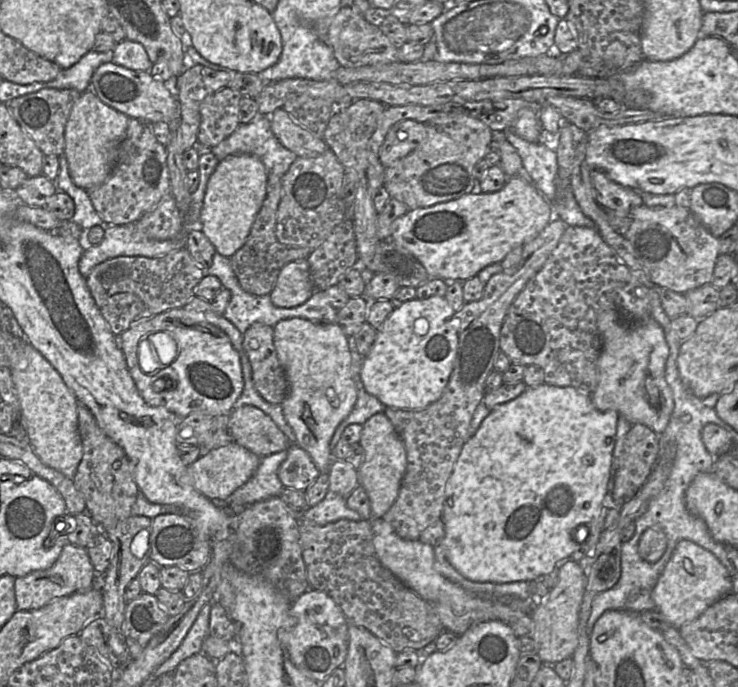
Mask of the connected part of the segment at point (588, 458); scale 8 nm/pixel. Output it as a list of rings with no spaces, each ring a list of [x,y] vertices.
[[[545,383],[536,387],[527,387],[515,399],[491,410],[477,432],[463,445],[446,485],[441,516],[444,525],[442,548],[451,566],[461,576],[473,582],[512,583],[536,581],[550,573],[559,561],[569,558],[577,550],[577,543],[573,539],[574,530],[597,519],[603,504],[609,498],[609,480],[612,475],[618,418],[619,413],[615,410],[602,412],[596,409],[591,394],[574,387],[558,387]]]

